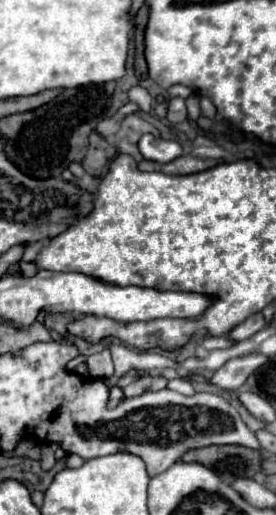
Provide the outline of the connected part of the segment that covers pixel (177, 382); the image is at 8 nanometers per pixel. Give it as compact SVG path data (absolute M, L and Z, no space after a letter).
M170 379L170 381L168 381L168 387L174 389L174 391L178 391L178 393L184 393L184 395L196 393L194 387L190 385L190 381L184 381L184 379Z

